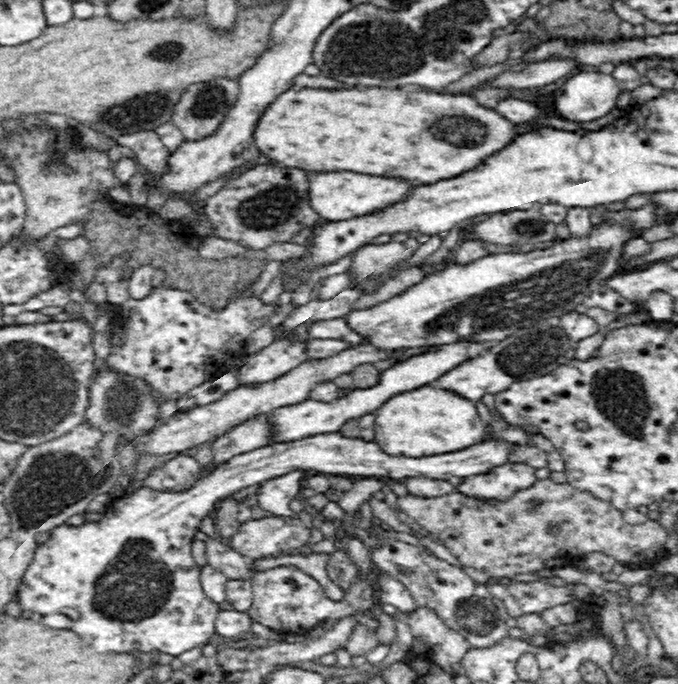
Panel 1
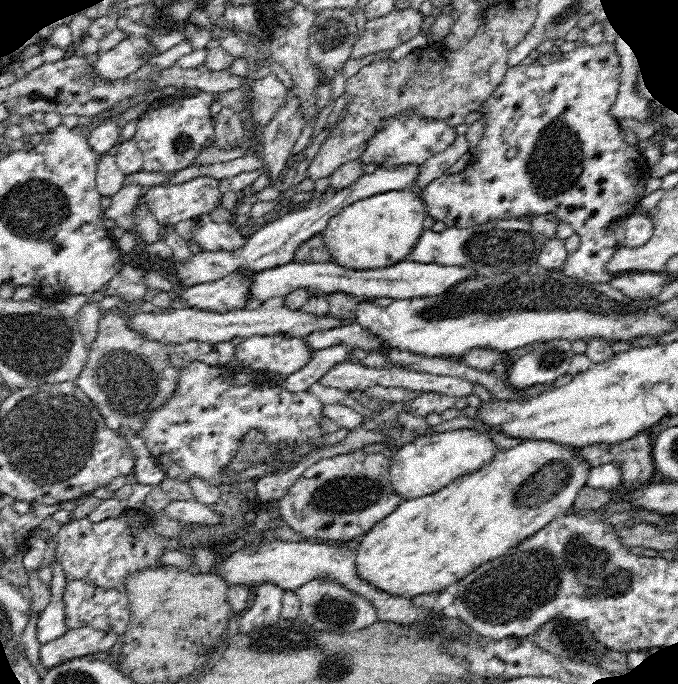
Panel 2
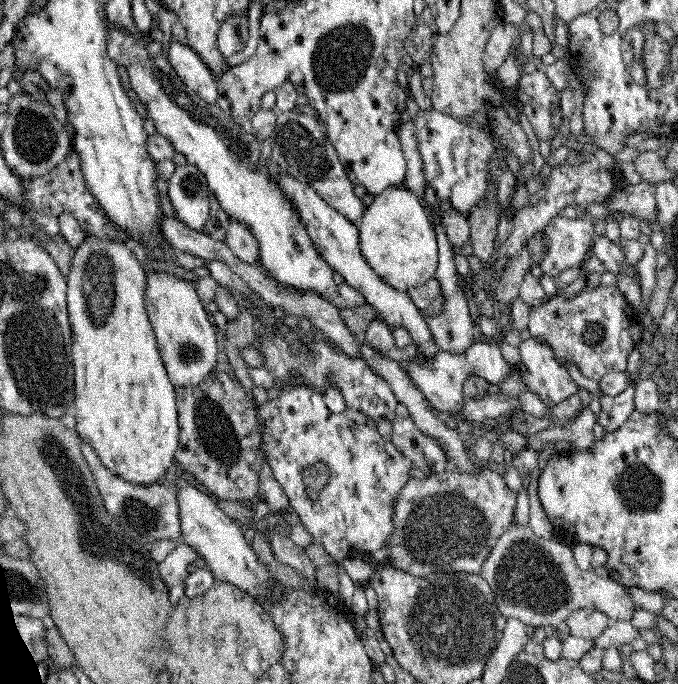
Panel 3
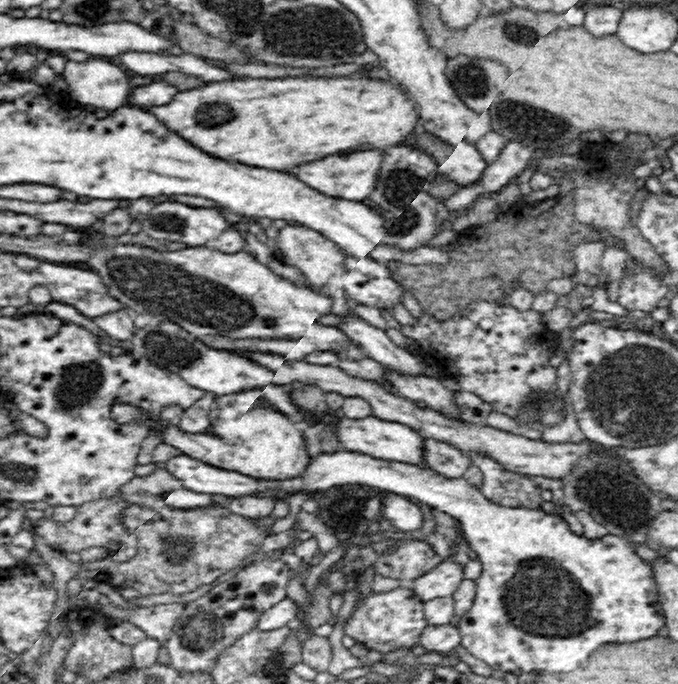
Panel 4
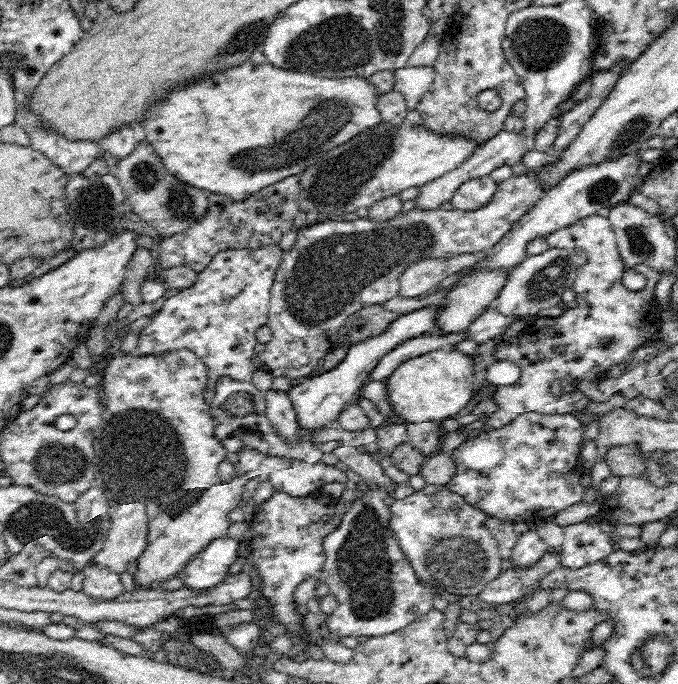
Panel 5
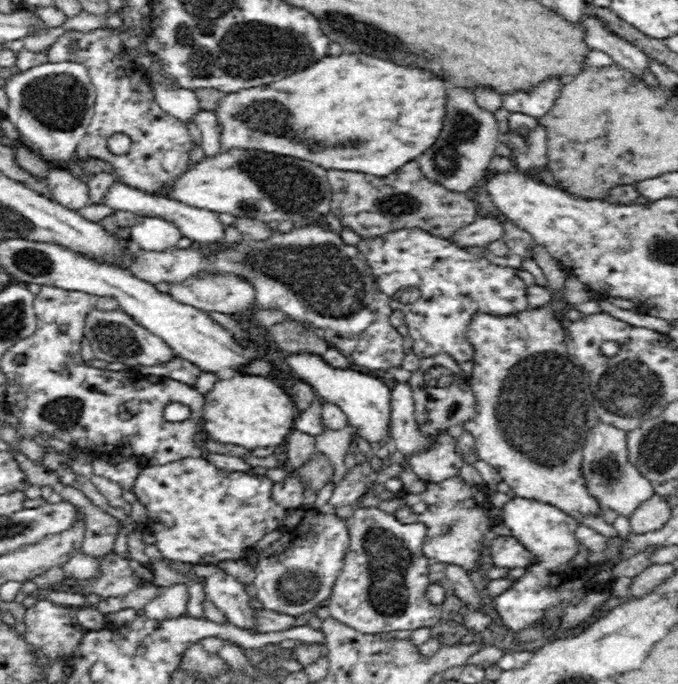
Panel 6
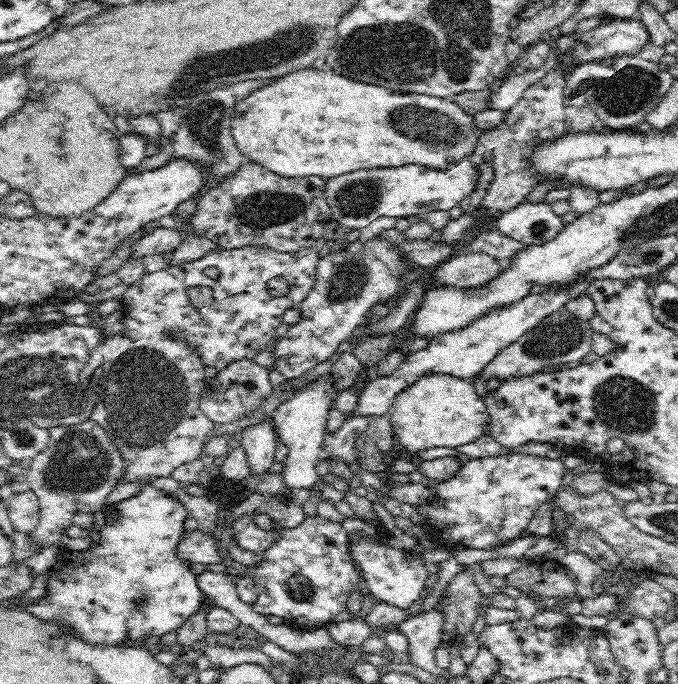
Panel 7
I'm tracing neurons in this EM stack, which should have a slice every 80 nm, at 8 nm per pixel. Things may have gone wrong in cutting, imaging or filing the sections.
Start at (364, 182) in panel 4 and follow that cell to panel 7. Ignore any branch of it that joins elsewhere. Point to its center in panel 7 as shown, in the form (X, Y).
(378, 200)

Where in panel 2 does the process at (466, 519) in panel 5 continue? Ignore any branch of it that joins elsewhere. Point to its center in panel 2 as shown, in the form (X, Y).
(269, 93)

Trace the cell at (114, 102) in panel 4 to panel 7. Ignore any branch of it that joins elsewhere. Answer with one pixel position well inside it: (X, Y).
(622, 88)

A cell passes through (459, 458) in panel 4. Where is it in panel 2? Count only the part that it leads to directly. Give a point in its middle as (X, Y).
(232, 292)

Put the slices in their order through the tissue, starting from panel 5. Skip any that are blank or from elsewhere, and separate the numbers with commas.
5, 6, 7, 3, 2, 1, 4

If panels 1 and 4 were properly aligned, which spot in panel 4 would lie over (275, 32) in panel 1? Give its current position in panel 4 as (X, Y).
(403, 16)

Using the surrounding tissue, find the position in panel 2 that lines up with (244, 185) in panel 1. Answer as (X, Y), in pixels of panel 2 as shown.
(333, 525)

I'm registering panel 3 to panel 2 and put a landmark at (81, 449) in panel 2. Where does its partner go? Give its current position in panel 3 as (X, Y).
(421, 608)

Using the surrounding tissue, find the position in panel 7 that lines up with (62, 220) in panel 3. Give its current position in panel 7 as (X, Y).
(511, 108)

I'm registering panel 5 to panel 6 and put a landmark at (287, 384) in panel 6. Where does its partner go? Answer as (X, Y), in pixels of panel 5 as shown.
(384, 374)

